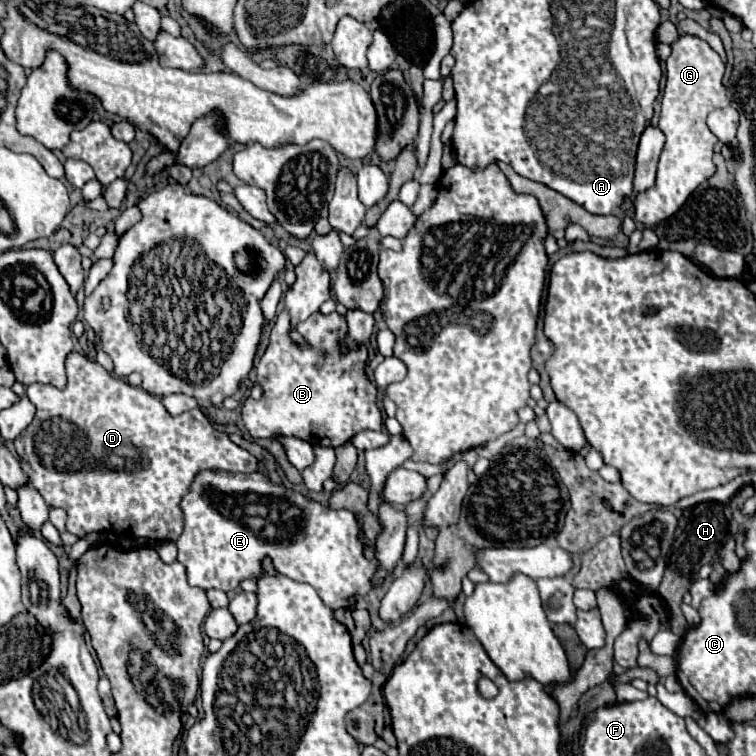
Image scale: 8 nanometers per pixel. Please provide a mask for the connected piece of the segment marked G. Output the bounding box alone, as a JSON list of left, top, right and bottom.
[635,34,729,226]

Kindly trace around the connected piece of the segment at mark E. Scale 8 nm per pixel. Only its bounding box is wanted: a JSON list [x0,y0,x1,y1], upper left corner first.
[175,470,373,610]

